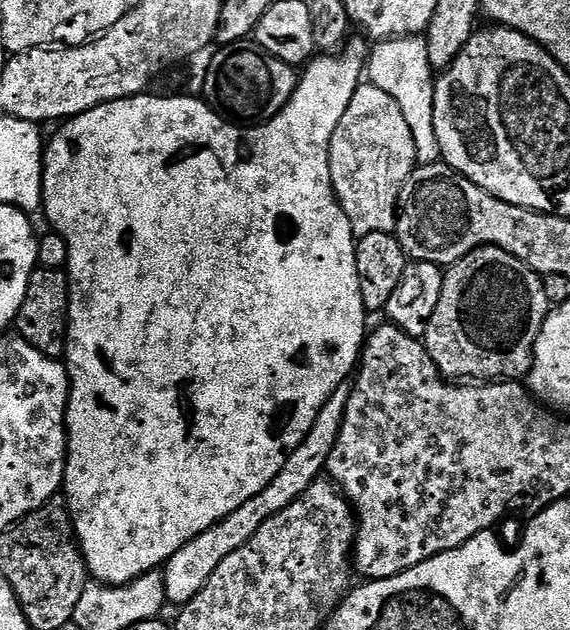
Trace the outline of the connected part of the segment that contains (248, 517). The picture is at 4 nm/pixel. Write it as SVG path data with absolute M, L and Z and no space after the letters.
M348 384L340 385L331 395L331 399L323 403L303 443L299 443L299 447L291 451L287 463L283 463L283 471L279 471L279 475L275 475L275 479L271 479L271 483L267 483L267 487L263 487L263 491L259 491L255 499L247 499L243 507L231 511L231 515L215 523L215 527L203 531L203 535L191 539L191 543L175 551L172 559L165 562L163 576L166 602L173 604L174 601L174 606L180 607L195 599L195 595L203 591L207 579L211 579L215 567L219 567L219 563L223 563L223 559L227 559L231 551L239 551L239 547L243 547L243 543L247 543L247 539L251 539L251 535L255 535L255 531L259 531L259 527L263 527L263 523L271 519L271 515L279 515L283 507L291 507L291 503L295 503L295 499L299 499L299 495L303 495L303 491L307 491L307 487L315 484L326 472L325 464L335 447L335 439L339 439L339 431L343 427L343 415L347 407L349 390Z

